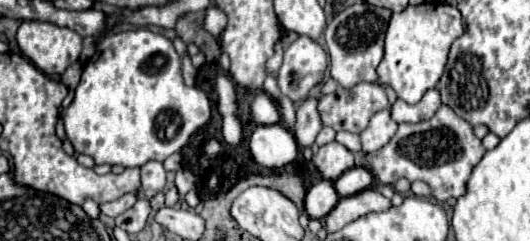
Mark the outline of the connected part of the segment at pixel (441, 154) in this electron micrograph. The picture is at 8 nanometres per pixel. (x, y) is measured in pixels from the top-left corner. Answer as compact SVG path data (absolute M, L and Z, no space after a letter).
M443 104L431 120L419 124L399 124L391 142L373 154L367 154L367 160L371 158L371 172L377 182L395 184L399 178L407 178L409 182L423 180L431 186L431 196L445 202L465 194L471 170L483 154L485 148L481 140L475 138L473 126Z

